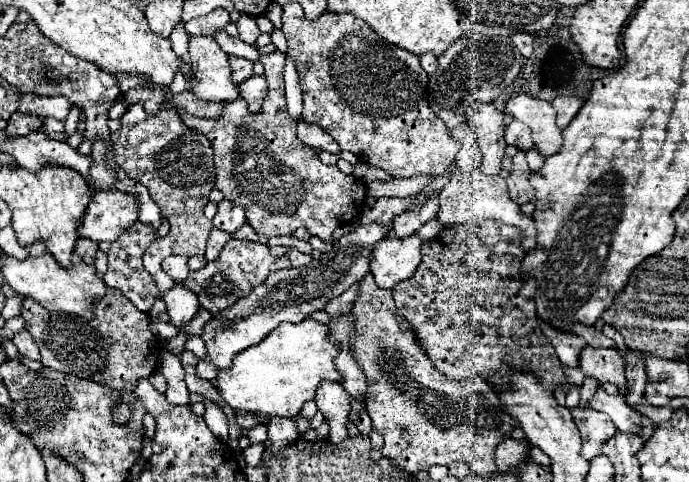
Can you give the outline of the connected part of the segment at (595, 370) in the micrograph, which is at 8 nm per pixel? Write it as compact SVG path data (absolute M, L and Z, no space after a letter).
M584 347L584 353L580 355L580 369L586 375L596 377L600 383L614 383L624 385L626 361L616 349L592 349Z

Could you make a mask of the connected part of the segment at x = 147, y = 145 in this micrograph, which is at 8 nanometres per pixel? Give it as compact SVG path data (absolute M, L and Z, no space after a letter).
M132 105L122 119L120 129L112 133L116 163L138 183L148 187L154 203L160 207L162 215L170 221L170 231L166 237L154 241L144 253L144 269L152 275L160 295L168 293L176 283L162 269L162 259L170 255L204 255L208 233L214 227L210 219L204 217L204 207L208 195L214 189L214 153L210 141L186 127L182 119L172 113L172 109L160 109L156 117L148 117L140 105Z

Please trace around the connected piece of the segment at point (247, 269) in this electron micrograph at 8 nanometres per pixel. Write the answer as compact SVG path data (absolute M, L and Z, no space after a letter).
M232 237L220 257L216 261L210 261L204 269L200 271L192 271L188 281L184 283L190 291L194 291L198 295L198 301L204 309L208 309L212 313L212 317L216 317L220 311L228 309L230 305L234 305L234 301L244 299L246 295L252 293L254 287L262 285L270 273L280 271L280 269L290 269L290 259L288 257L274 257L270 255L270 249L262 243L254 243L254 241L240 241L236 237Z

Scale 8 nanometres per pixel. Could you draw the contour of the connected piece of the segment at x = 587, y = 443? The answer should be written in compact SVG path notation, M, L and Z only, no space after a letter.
M590 407L586 409L574 409L572 411L574 421L580 429L582 435L582 457L586 457L588 461L592 457L596 457L602 449L602 443L608 441L610 437L614 437L616 427L612 425L612 421L608 421L608 417L604 417L604 413L594 411Z

